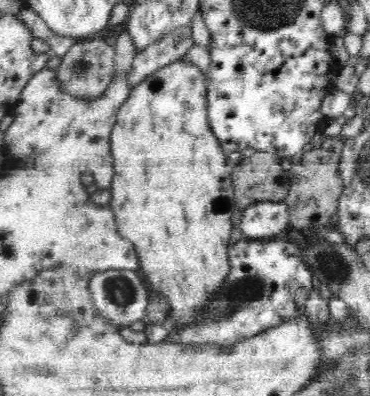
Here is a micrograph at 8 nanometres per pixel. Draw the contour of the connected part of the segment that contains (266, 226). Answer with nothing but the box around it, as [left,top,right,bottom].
[239,201,290,239]

